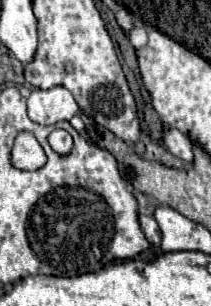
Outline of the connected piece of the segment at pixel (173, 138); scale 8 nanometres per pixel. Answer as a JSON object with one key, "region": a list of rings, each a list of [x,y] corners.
{"region":[[[162,126],[162,144],[174,154],[178,156],[180,160],[184,160],[186,164],[192,162],[194,154],[192,154],[192,142],[186,134],[182,134],[180,130],[176,128],[168,128],[168,126]]]}

